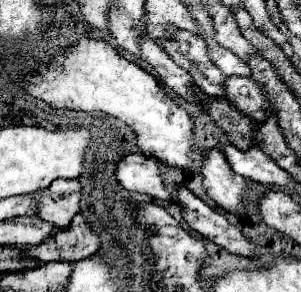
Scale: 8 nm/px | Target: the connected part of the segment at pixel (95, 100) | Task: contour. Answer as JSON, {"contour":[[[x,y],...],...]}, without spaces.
{"contour":[[[80,39],[76,47],[68,49],[52,65],[42,65],[38,75],[24,79],[22,85],[30,95],[50,103],[52,107],[102,111],[122,119],[136,131],[136,143],[142,153],[156,157],[164,165],[190,169],[194,163],[194,119],[188,111],[168,97],[150,73],[120,57],[100,39]]]}

